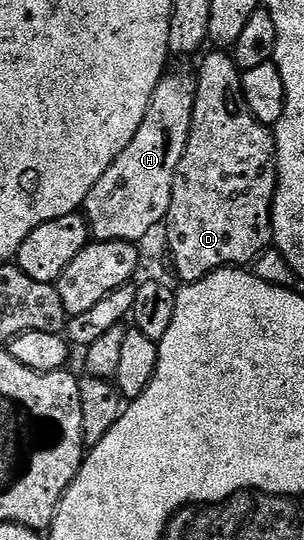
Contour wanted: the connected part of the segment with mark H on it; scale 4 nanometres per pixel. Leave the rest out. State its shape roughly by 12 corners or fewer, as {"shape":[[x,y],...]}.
{"shape":[[165,71],[82,209],[97,241],[140,239],[172,205],[197,77]]}

